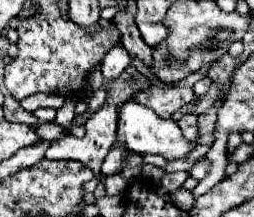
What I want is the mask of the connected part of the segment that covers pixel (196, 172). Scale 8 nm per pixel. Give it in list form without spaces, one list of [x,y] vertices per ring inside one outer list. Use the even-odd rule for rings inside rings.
[[[203,157],[197,164],[189,169],[188,174],[189,176],[200,181],[205,177],[205,174],[209,171],[210,168],[210,162],[205,157]]]

